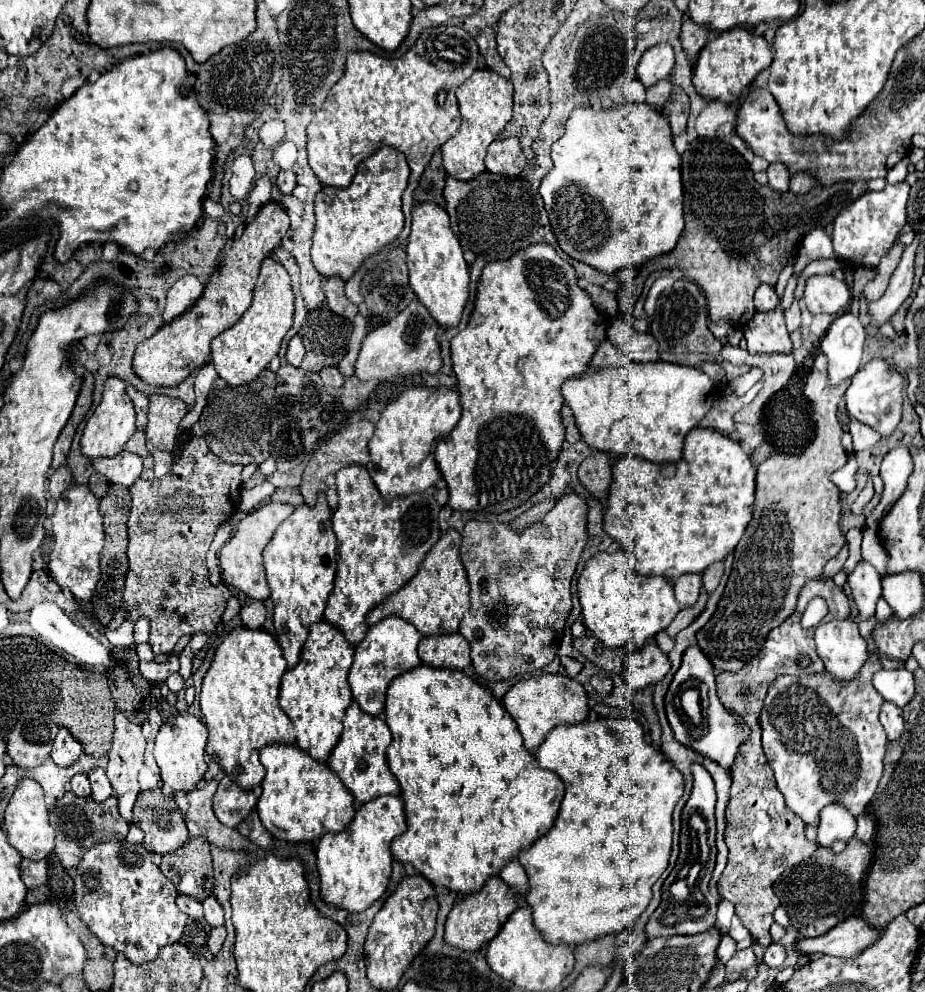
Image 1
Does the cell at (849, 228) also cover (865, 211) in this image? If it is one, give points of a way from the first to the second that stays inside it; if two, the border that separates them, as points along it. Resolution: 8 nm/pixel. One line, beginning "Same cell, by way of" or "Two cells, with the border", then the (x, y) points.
Same cell, by way of (861, 226)

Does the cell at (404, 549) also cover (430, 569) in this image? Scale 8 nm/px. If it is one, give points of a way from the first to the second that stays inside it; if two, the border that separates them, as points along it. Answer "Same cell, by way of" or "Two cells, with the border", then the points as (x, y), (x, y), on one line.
Two cells, with the border (366, 620), (366, 615), (378, 603), (399, 591), (418, 572), (426, 553), (438, 542), (442, 533)

